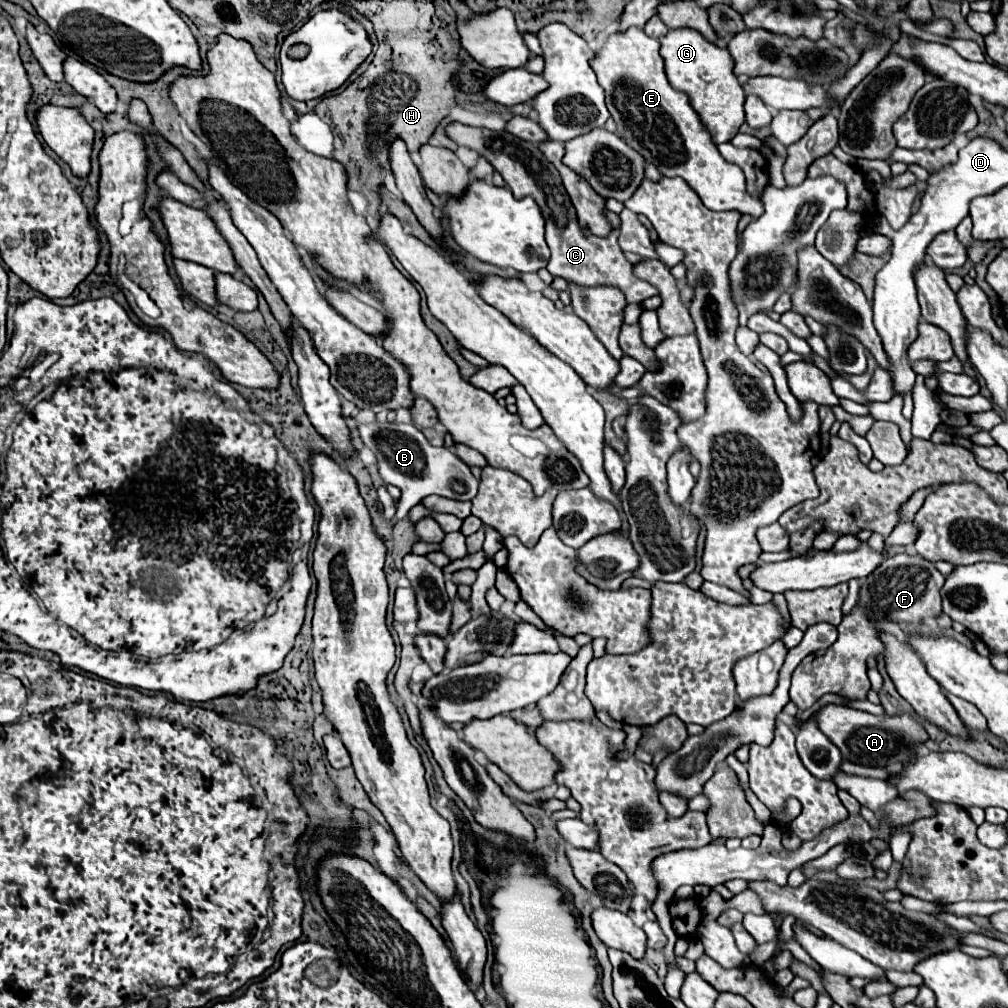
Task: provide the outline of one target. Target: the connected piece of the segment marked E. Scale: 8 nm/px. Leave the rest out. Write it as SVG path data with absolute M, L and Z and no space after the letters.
M629 28L623 34L619 32L611 34L607 44L597 52L593 70L607 94L607 108L617 124L617 134L631 148L635 148L647 162L655 164L663 176L669 176L669 178L681 176L683 180L687 180L687 184L691 184L691 188L699 194L703 204L709 206L711 210L739 210L755 218L763 212L763 204L757 198L751 198L747 194L743 170L737 164L729 164L719 154L711 136L703 128L697 112L689 106L689 98L683 92L673 90L671 84L667 82L665 60L659 54L659 40L649 38L641 28Z

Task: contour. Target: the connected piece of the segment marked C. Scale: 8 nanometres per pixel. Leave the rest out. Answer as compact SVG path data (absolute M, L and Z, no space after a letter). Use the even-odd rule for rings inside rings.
M449 122L445 132L457 146L471 148L479 156L489 160L493 168L503 176L513 196L535 198L535 202L541 208L541 214L545 216L545 240L551 248L547 270L553 276L561 276L577 286L615 286L625 294L627 302L637 302L637 304L657 294L657 288L633 276L631 262L625 260L623 250L617 244L617 236L619 236L617 230L613 230L607 238L597 238L587 228L579 226L577 212L573 210L569 194L561 184L559 172L553 168L553 164L549 164L549 160L545 160L537 144L525 142L509 132L495 132L489 128L467 126L461 122ZM513 144L515 144L515 150L513 150Z

